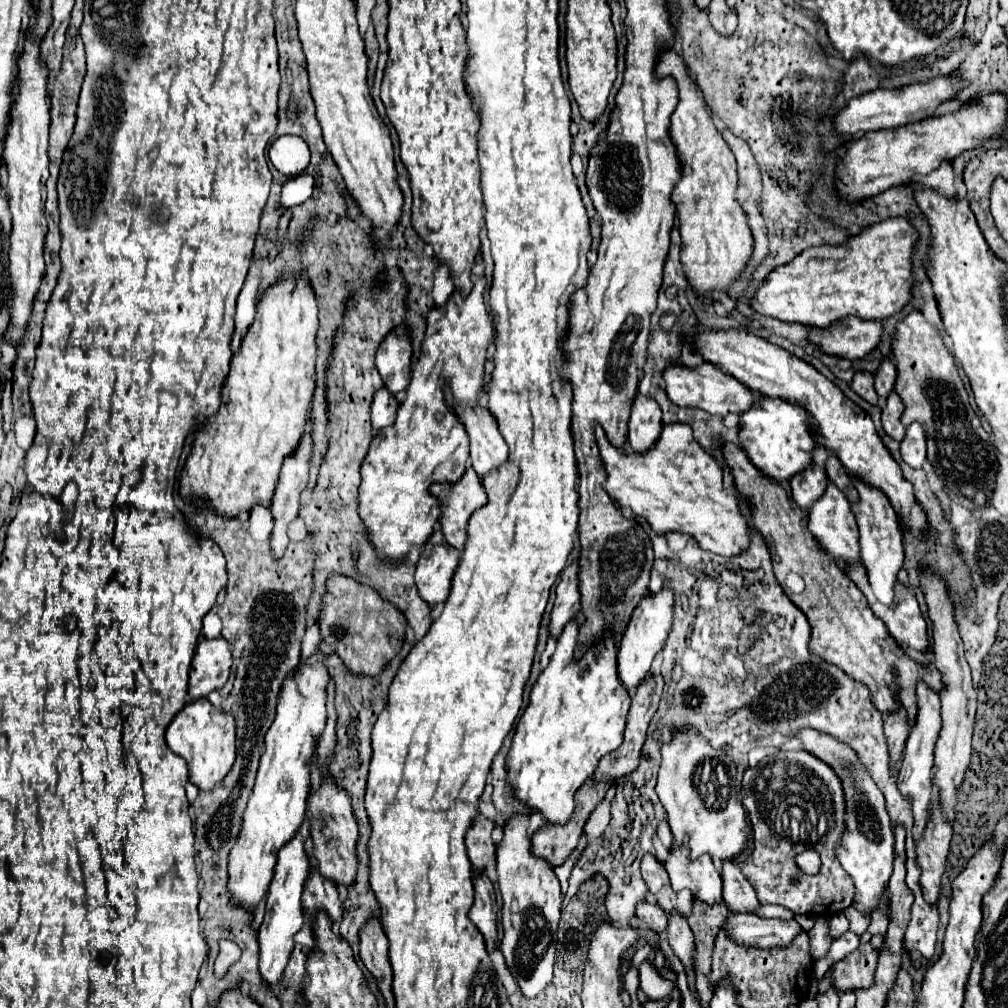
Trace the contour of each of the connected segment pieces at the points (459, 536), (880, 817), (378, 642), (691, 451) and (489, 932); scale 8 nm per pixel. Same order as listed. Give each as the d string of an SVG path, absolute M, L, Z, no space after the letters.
M468 468L454 484L432 484L432 494L442 506L444 540L462 550L466 544L466 524L470 516L486 504L486 492L474 468Z
M812 728L800 730L796 738L804 742L808 752L816 754L820 760L830 764L842 780L842 786L846 792L846 832L842 834L842 842L836 854L838 854L838 860L842 862L842 868L854 880L854 886L856 886L854 908L862 914L870 914L880 906L882 896L886 892L886 884L893 872L894 832L893 827L890 826L890 816L884 808L884 796L860 766L858 756L846 744Z
M338 574L328 578L328 594L324 596L318 622L326 650L338 654L352 672L370 676L378 676L400 652L408 626L402 610L398 610L392 602L382 600L374 588Z
M638 394L632 404L628 444L634 454L614 448L602 430L596 430L596 440L608 472L606 492L622 508L646 518L656 534L690 534L700 542L702 550L720 556L734 556L748 548L748 522L740 512L734 496L736 492L724 486L722 466L694 440L688 424L668 424L662 428L662 412L658 404L650 400L650 396Z
M476 874L474 876L474 904L468 916L474 922L474 926L482 932L488 952L496 948L496 936L498 936L496 910L498 906L496 906L496 894L494 894L492 882L488 880L486 874Z

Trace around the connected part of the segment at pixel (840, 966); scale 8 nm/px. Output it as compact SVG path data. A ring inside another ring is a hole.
M860 944L846 958L836 962L832 980L838 978L838 992L854 990L854 988L870 988L874 984L874 968L878 960L878 950L870 944Z

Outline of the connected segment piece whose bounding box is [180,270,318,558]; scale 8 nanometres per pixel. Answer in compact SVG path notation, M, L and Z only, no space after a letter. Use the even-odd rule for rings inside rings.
M304 270L282 274L260 296L254 322L232 356L230 372L220 392L222 404L212 418L196 426L192 452L180 476L182 494L210 500L210 506L224 516L238 516L254 504L268 506L272 500L274 558L280 558L290 542L288 524L298 516L300 494L308 486L314 448L312 420L308 416L316 378L316 330L318 304L308 274Z

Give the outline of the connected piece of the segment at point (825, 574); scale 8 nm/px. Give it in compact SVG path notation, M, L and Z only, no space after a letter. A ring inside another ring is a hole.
M728 442L724 446L724 456L734 474L736 488L746 496L750 504L750 510L752 510L750 524L756 530L760 530L760 534L764 536L770 548L772 566L774 566L774 574L778 582L786 586L784 592L806 614L812 626L810 652L838 666L850 678L862 682L870 690L870 698L876 704L878 712L882 712L884 716L904 708L908 716L908 724L912 726L918 714L916 684L926 682L928 688L940 692L944 688L944 682L936 668L918 664L898 646L898 644L906 644L908 648L918 650L918 652L924 652L926 648L930 648L928 624L910 588L898 582L892 606L884 606L882 602L878 602L868 584L864 566L854 564L854 568L850 566L846 570L848 574L842 572L832 560L832 556L826 554L818 546L814 536L808 532L808 512L794 504L790 492L780 482L770 480L770 476L762 474L754 464L750 464L750 458L738 444ZM796 578L804 584L802 592L800 592L800 586L794 586Z

